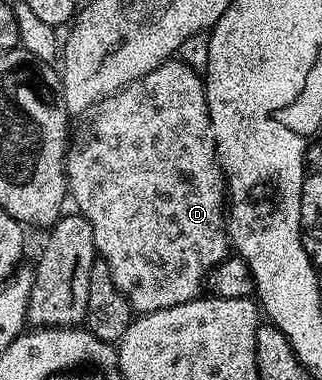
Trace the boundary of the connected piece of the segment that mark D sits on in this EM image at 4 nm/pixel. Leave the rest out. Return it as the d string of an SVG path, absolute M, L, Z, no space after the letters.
M178 58L167 60L157 70L147 72L119 92L114 92L99 101L94 109L95 117L91 120L92 136L87 136L79 145L72 147L67 153L65 171L70 199L75 199L78 215L85 217L89 226L93 226L93 242L98 259L104 260L117 290L131 303L131 311L135 314L152 312L153 310L169 310L169 306L181 306L190 300L200 299L205 288L205 281L212 268L229 255L227 238L227 217L225 215L225 197L227 186L223 179L223 170L219 167L219 158L215 154L215 139L211 133L211 119L207 109L207 89L205 80Z

